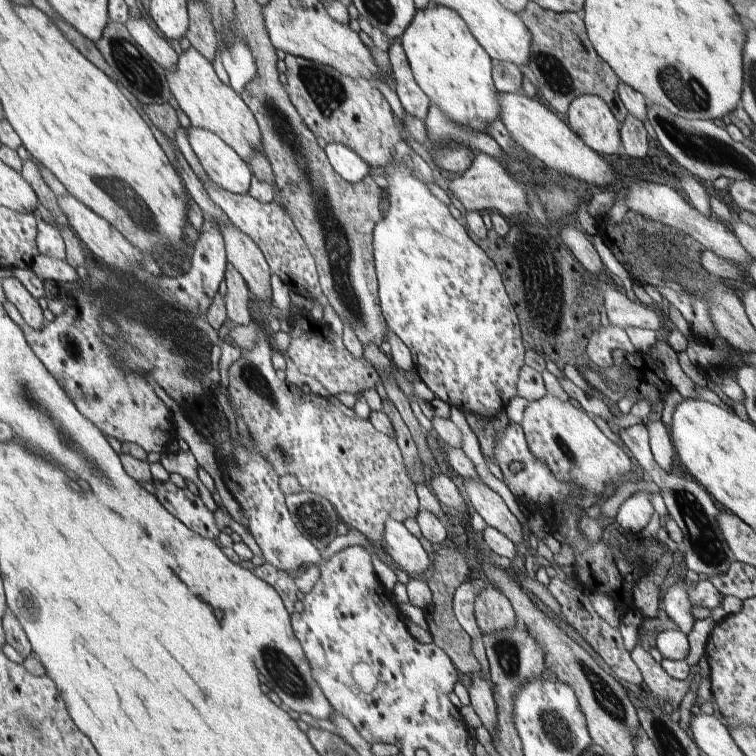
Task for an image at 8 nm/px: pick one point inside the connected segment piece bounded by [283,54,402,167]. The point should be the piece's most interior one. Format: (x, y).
(340, 109)

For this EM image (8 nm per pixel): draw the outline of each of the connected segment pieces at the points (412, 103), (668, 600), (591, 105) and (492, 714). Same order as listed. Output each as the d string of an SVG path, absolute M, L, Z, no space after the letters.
M398 42L389 46L389 60L395 76L395 92L408 115L425 121L431 100L414 78L407 54Z
M679 580L667 590L662 600L663 611L674 623L676 629L680 629L686 636L692 632L692 625L695 622L691 610L694 609L687 592L686 586Z
M581 96L572 102L567 115L566 123L597 153L612 156L623 145L619 119L601 96Z
M474 675L471 680L467 691L469 692L472 708L480 717L484 728L490 732L491 736L495 735L497 716L493 690L490 689L483 676Z

